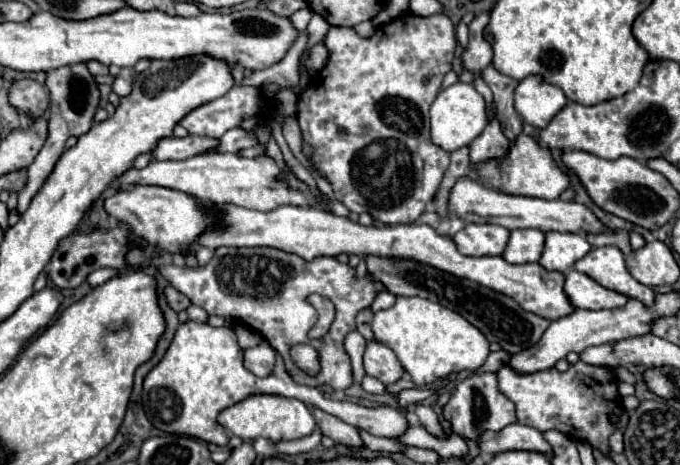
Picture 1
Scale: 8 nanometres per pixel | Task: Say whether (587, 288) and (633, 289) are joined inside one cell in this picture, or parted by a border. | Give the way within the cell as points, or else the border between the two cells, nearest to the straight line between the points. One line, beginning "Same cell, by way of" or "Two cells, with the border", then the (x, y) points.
Two cells, with the border (573, 268), (579, 273), (588, 275), (599, 285), (611, 289), (611, 291), (622, 293), (629, 299)

